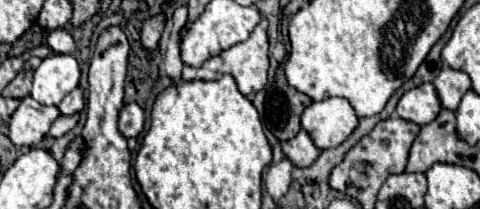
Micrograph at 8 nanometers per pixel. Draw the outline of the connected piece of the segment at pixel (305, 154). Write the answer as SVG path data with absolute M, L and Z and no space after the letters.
M301 130L295 138L283 142L281 146L283 146L285 158L287 158L293 166L297 166L297 168L307 168L307 166L311 166L311 164L315 162L317 154L321 152L321 150L311 142L311 138L309 138L309 134L307 134L305 130Z

